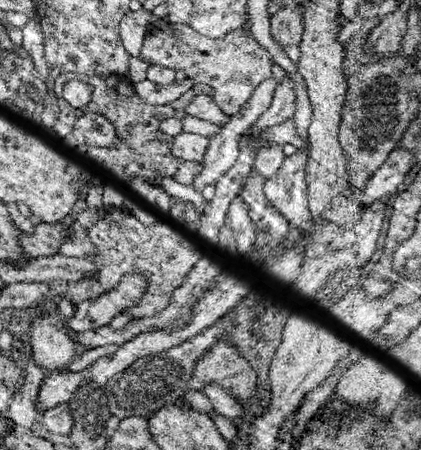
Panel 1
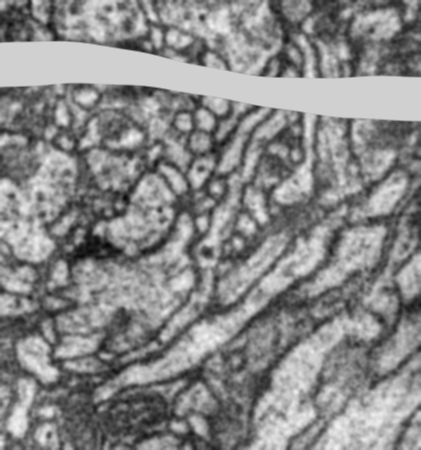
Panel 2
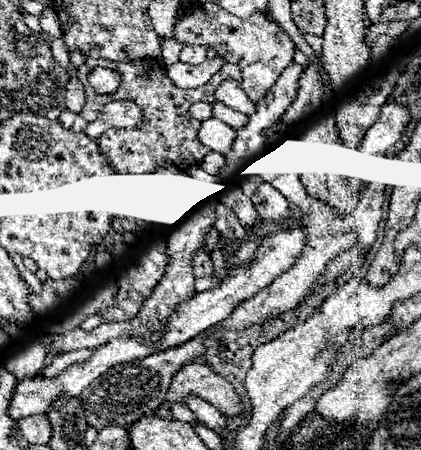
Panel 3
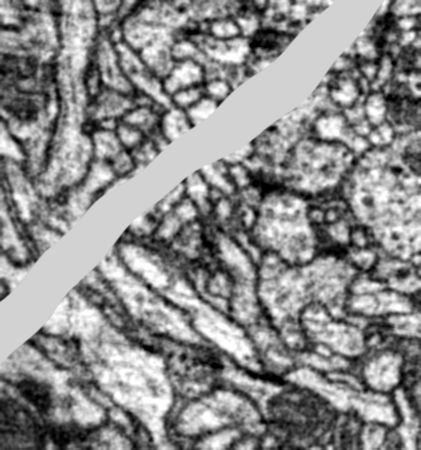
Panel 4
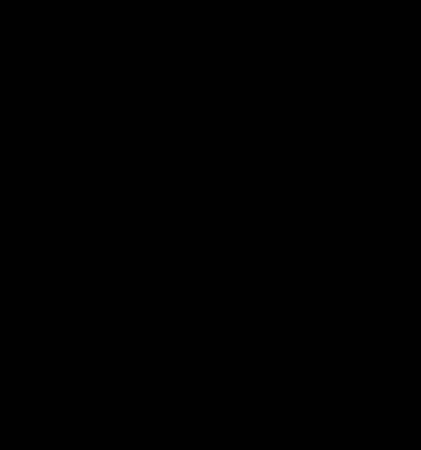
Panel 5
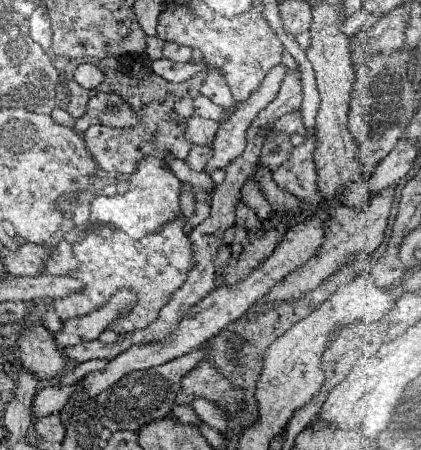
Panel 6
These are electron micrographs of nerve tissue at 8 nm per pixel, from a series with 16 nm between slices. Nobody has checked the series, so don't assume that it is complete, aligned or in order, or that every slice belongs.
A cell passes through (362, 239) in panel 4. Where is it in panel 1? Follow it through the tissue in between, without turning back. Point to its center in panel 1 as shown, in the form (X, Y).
(94, 200)

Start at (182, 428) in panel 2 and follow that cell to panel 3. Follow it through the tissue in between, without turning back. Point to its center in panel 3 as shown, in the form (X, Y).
(182, 413)

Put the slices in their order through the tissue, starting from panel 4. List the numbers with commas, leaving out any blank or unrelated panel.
4, 3, 1, 6, 2

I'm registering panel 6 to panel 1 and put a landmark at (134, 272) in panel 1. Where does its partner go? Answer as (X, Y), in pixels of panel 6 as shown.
(125, 285)

